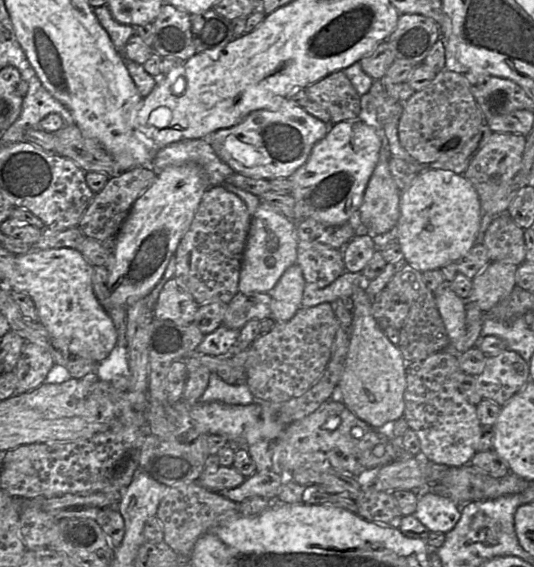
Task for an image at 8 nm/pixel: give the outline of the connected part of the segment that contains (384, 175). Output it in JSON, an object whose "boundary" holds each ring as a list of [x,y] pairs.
{"boundary":[[[382,126],[376,130],[382,141],[379,160],[357,210],[362,227],[372,238],[396,227],[400,216],[401,194],[389,170],[392,155],[388,139]]]}

